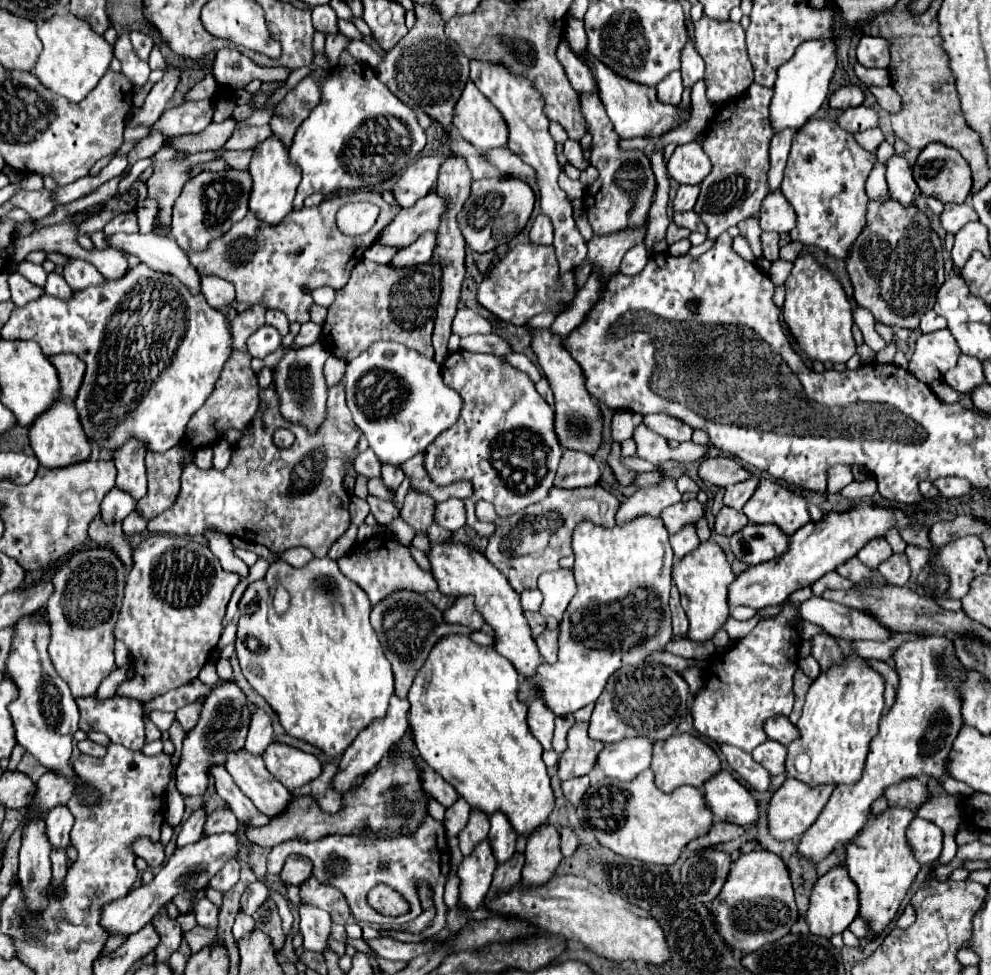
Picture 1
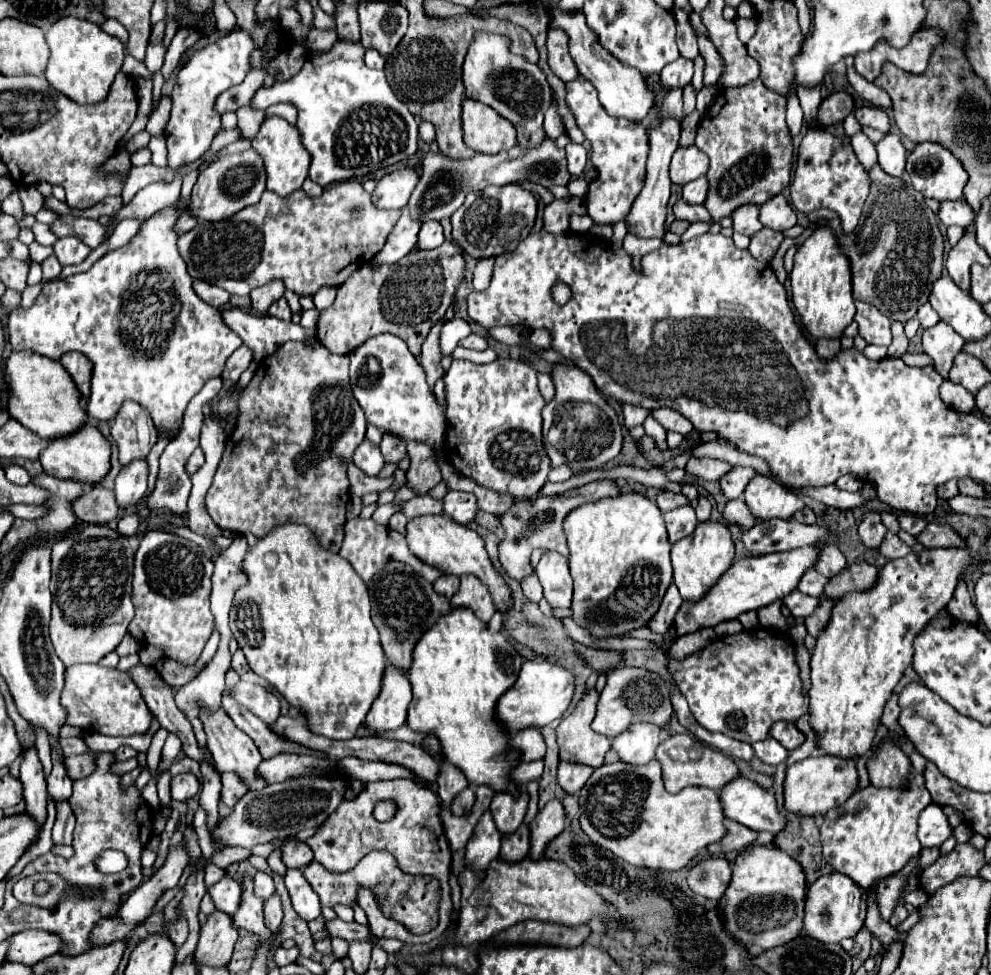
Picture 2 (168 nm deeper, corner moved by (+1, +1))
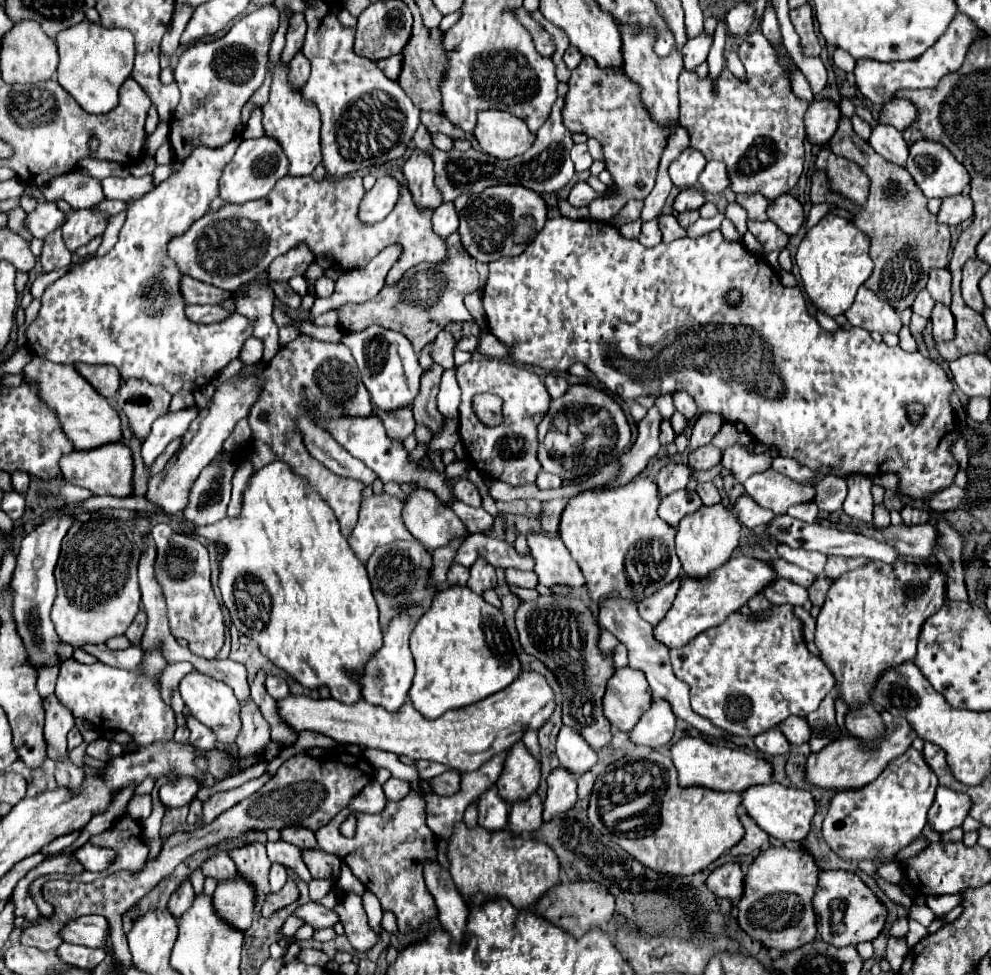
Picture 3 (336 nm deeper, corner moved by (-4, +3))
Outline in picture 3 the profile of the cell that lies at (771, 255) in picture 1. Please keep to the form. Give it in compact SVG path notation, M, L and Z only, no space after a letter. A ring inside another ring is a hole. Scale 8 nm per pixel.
M748 221L748 231L758 239L764 253L782 251L788 245L788 235L782 233L772 221Z

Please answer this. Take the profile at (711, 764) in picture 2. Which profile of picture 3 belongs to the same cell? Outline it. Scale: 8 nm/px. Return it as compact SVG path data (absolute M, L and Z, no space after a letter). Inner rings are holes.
M682 737L678 743L670 747L670 755L674 761L674 767L678 771L678 785L680 787L692 787L700 785L706 789L716 791L744 791L746 787L770 783L772 767L768 761L760 759L758 755L748 755L744 751L734 751L720 745L710 745L702 737Z

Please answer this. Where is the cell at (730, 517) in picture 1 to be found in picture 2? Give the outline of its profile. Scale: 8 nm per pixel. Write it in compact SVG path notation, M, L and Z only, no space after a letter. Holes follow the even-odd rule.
M733 499L727 501L725 509L723 509L723 517L727 523L731 525L739 525L743 531L747 531L749 527L753 527L757 523L757 519L749 513L749 507L745 505L743 499Z

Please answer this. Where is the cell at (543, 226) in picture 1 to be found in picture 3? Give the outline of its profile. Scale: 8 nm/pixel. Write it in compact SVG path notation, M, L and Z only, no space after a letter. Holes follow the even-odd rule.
M576 183L576 185L572 187L570 195L568 195L568 203L570 203L572 207L586 207L594 197L606 194L610 196L614 194L614 191L614 187L609 187L607 193L596 193L588 183Z

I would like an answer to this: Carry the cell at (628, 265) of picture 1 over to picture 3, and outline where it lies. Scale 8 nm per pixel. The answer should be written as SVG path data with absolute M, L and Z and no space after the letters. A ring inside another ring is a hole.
M652 219L652 221L646 221L642 223L642 233L638 237L638 241L644 245L644 247L654 247L662 241L662 233L658 229L658 221Z

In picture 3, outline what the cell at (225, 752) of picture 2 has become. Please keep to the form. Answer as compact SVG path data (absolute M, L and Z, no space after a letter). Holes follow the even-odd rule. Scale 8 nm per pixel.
M192 671L182 679L180 685L180 695L184 699L184 703L188 705L188 709L192 711L192 715L204 723L206 727L210 727L216 733L216 745L222 747L232 747L236 743L236 737L242 729L242 721L240 721L240 703L234 697L232 689L220 681L214 681L210 675L204 675L200 671Z

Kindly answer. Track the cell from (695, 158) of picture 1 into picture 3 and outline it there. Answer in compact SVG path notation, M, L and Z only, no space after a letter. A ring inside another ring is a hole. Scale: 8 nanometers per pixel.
M688 147L686 151L680 153L678 159L674 159L668 167L670 179L676 187L686 189L686 187L694 187L698 181L698 175L702 173L706 165L706 159L702 153L698 153L694 147Z

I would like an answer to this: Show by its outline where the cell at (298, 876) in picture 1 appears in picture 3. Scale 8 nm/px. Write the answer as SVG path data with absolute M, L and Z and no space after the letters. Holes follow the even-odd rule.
M294 827L294 829L282 829L280 831L282 835L282 841L290 843L290 845L296 845L298 849L314 849L318 847L316 845L316 837L310 829L302 829L302 827Z

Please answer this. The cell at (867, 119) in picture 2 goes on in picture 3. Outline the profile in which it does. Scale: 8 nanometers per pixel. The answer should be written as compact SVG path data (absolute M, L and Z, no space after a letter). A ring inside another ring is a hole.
M892 99L884 103L878 123L888 123L898 131L904 131L916 119L916 107L904 99Z

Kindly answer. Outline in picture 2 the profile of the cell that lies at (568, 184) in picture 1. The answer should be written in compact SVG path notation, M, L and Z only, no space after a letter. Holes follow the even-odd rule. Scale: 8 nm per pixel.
M545 137L537 147L525 149L521 145L515 145L509 151L501 151L497 155L483 155L475 153L471 159L449 159L447 155L441 155L441 151L429 151L421 159L421 177L419 183L409 199L409 211L413 219L429 221L441 221L445 217L451 217L465 201L465 197L473 191L483 191L489 185L509 185L519 181L531 181L545 187L551 185L567 185L571 179L567 171L567 159L565 151L555 145L551 137Z

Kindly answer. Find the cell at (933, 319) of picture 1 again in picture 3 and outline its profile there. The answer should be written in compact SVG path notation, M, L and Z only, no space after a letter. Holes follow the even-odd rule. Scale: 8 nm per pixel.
M924 289L924 293L918 293L918 297L916 297L914 305L912 305L912 311L914 311L914 313L918 313L918 315L922 315L924 319L930 319L934 305L936 305L936 303L934 303L934 299L932 299L932 297L930 297L930 293Z

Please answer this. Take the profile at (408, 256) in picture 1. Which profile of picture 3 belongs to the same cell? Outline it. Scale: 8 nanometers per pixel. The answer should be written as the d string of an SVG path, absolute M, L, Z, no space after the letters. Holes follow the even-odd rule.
M442 203L432 213L432 227L434 227L434 233L442 239L446 239L450 233L458 229L458 213L454 211L454 203Z

